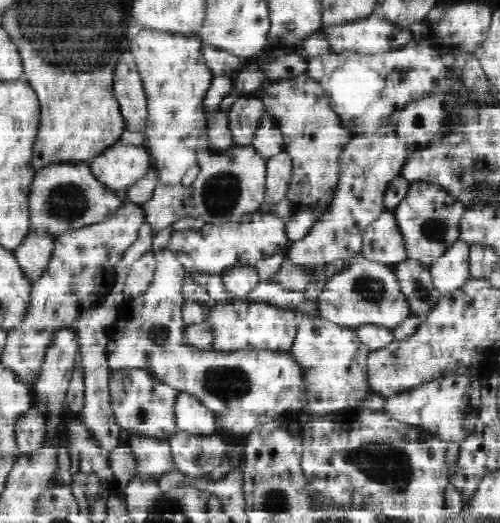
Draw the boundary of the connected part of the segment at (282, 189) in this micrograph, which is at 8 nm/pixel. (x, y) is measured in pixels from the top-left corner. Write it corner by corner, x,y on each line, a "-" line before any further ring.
286,149
267,159
267,192
264,202
276,204
286,198
293,169
294,161

